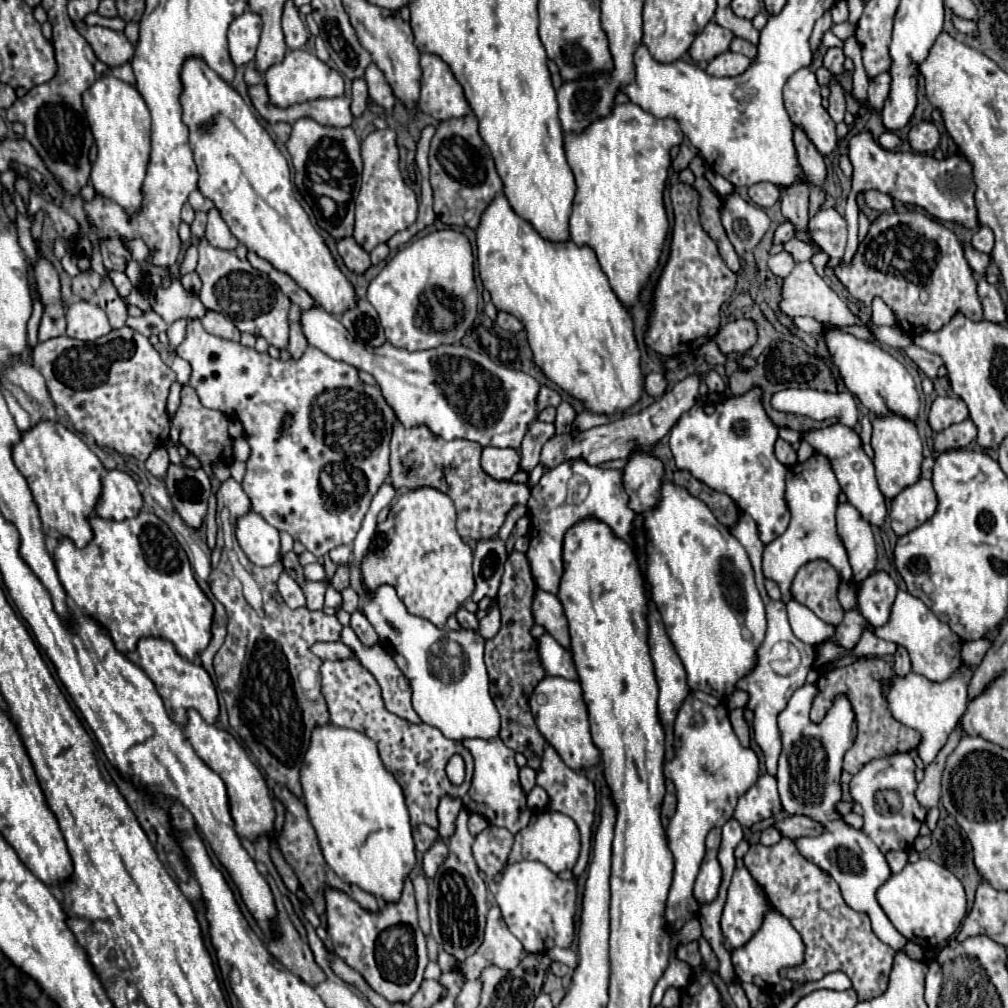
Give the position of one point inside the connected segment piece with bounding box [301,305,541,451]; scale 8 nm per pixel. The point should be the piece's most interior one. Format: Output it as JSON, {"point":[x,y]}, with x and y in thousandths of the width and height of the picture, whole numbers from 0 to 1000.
{"point":[455,391]}

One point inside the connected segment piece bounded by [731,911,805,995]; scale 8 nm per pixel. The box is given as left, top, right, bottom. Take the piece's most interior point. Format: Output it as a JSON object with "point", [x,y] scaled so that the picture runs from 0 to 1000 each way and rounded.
{"point":[770,938]}

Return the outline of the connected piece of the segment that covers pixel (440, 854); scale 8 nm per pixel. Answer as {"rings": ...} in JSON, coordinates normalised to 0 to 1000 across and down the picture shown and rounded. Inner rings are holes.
{"rings":[[[434,832],[420,848],[420,864],[424,870],[430,870],[434,866],[434,860],[441,854],[443,850],[443,838],[439,832]]]}

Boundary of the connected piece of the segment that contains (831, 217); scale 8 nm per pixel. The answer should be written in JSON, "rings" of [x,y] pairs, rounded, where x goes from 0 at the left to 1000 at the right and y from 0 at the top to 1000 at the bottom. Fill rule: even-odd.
{"rings":[[[816,207],[803,219],[805,237],[828,259],[838,251],[840,221],[828,207]]]}

